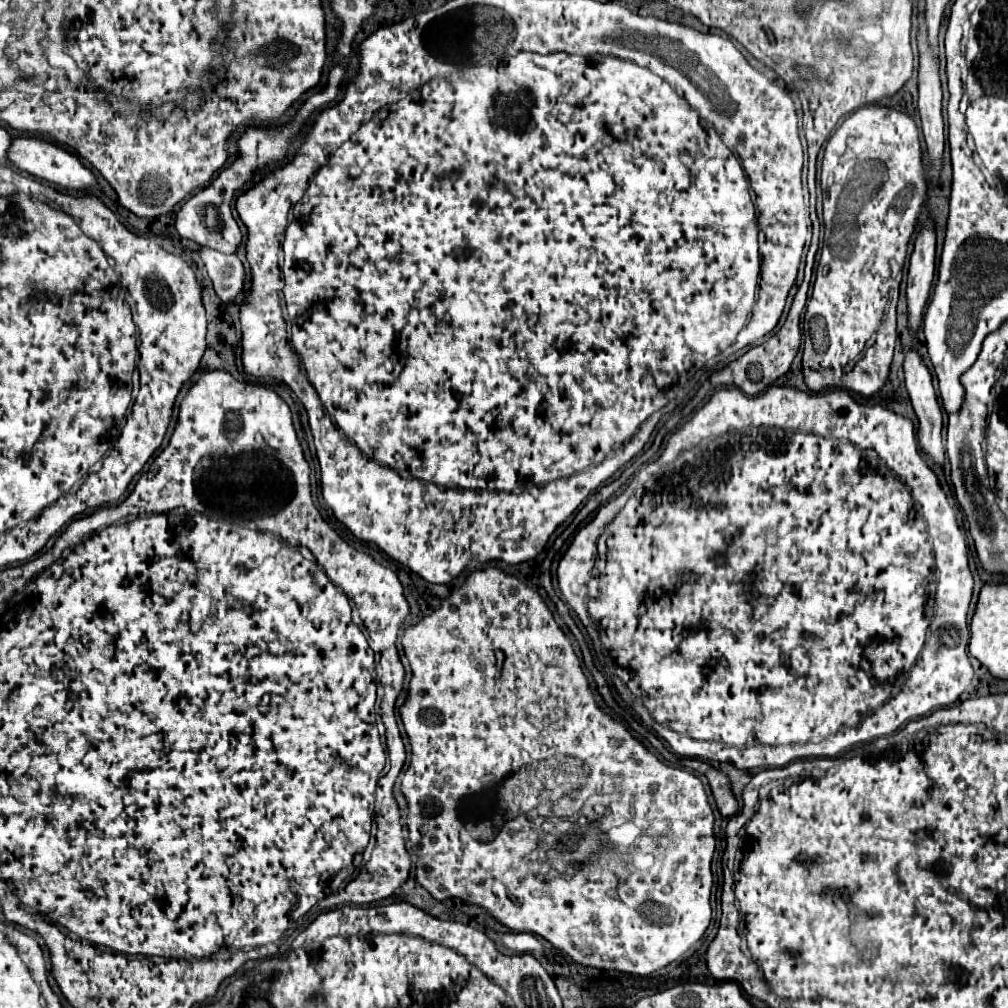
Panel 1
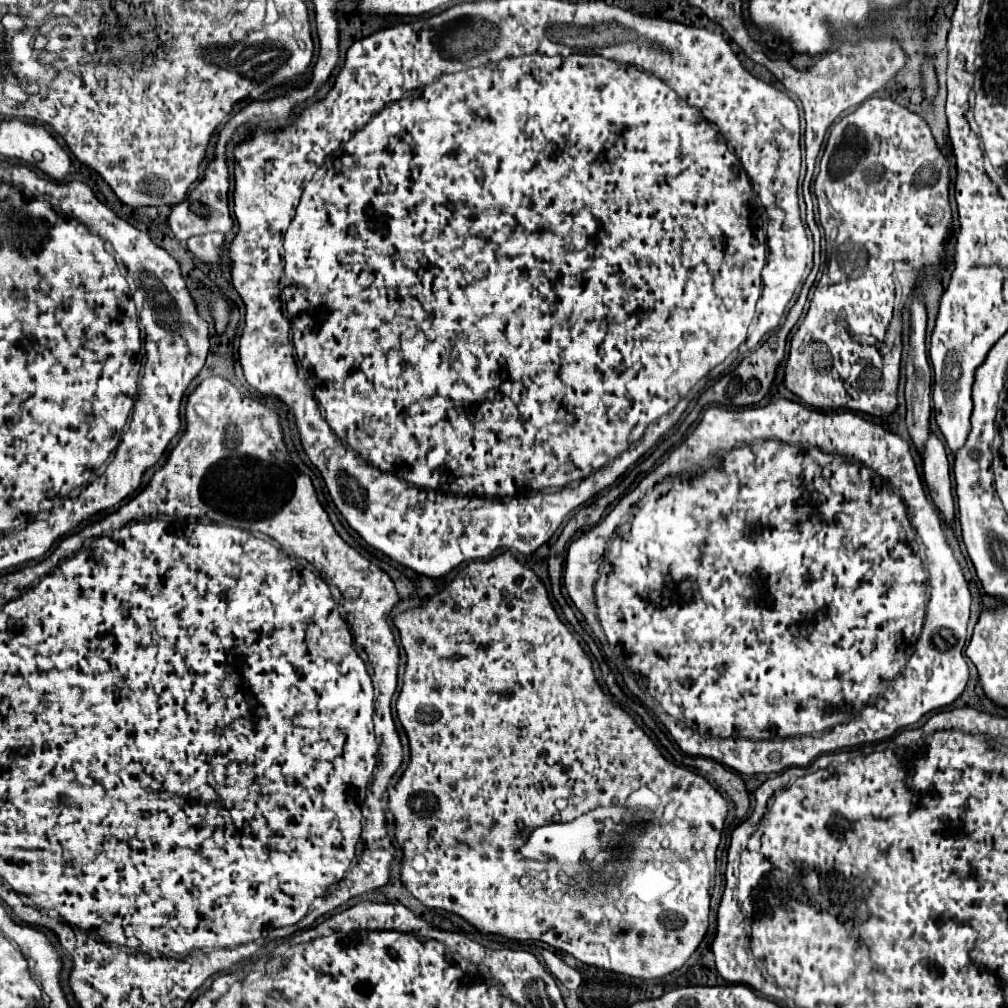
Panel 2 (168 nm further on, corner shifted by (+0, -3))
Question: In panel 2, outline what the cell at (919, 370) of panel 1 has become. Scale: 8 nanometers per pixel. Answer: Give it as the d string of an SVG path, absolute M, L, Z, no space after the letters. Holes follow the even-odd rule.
M935 433L929 435L925 451L923 451L923 477L929 489L929 495L935 507L941 511L945 525L953 525L953 493L951 493L951 479L949 479L949 461L943 443L937 439Z

